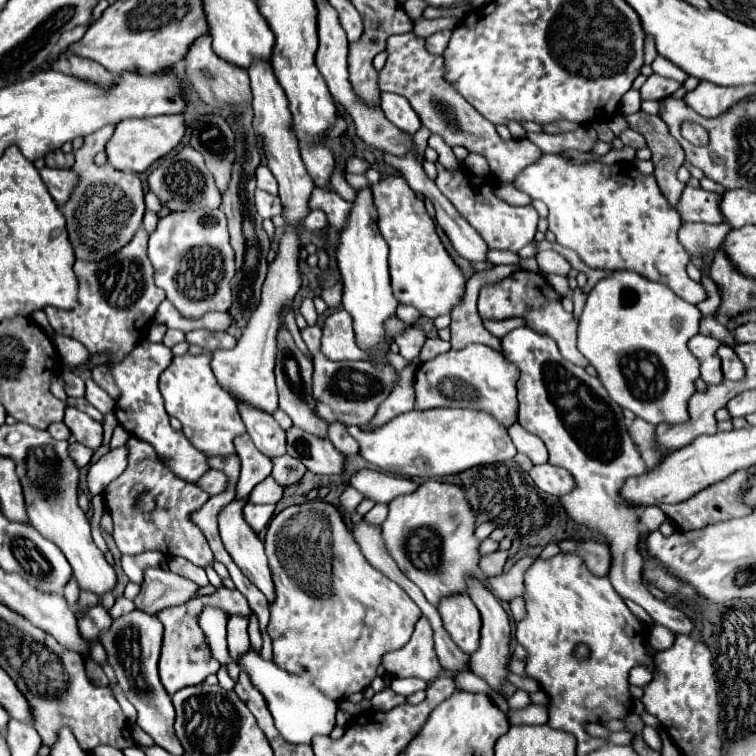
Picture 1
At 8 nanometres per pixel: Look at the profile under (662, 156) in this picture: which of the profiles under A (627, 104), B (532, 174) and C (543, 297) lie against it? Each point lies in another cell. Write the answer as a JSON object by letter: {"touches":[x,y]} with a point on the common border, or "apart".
{"A":{"touches":[632,113]},"B":{"touches":[662,194]},"C":"apart"}

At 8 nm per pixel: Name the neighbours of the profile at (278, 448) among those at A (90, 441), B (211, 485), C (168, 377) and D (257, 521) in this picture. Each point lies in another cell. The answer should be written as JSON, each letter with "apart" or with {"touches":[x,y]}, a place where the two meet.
{"A":"apart","B":"apart","C":{"touches":[241,418]},"D":"apart"}

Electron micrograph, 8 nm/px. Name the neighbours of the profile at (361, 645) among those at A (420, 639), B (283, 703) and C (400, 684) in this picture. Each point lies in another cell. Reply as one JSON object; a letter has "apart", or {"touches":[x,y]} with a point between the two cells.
{"A":{"touches":[405,643]},"B":{"touches":[305,678]},"C":"apart"}

